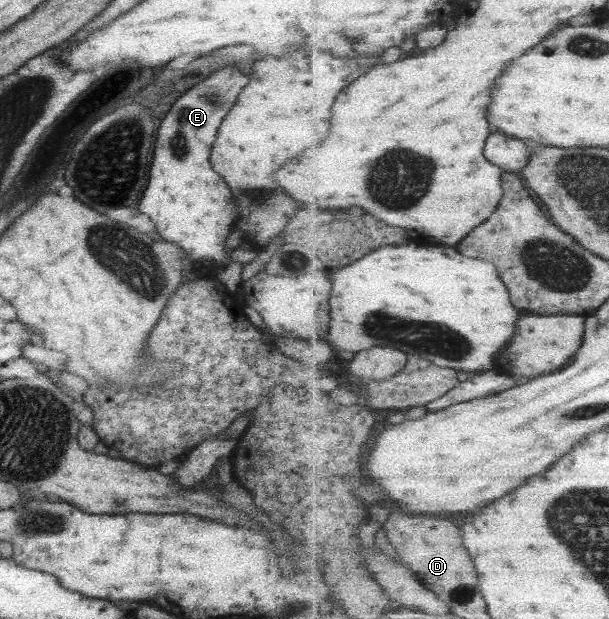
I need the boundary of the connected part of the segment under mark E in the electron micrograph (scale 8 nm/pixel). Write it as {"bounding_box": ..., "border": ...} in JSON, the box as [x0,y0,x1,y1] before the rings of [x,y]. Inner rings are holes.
{"bounding_box":[138,67,249,271],"border":[[[235,67],[213,71],[174,100],[155,136],[149,185],[142,193],[138,210],[154,223],[161,239],[179,245],[185,253],[184,262],[193,263],[194,271],[228,259],[229,250],[223,245],[237,219],[237,207],[223,179],[211,169],[209,155],[219,123],[247,83],[249,79]]]}

